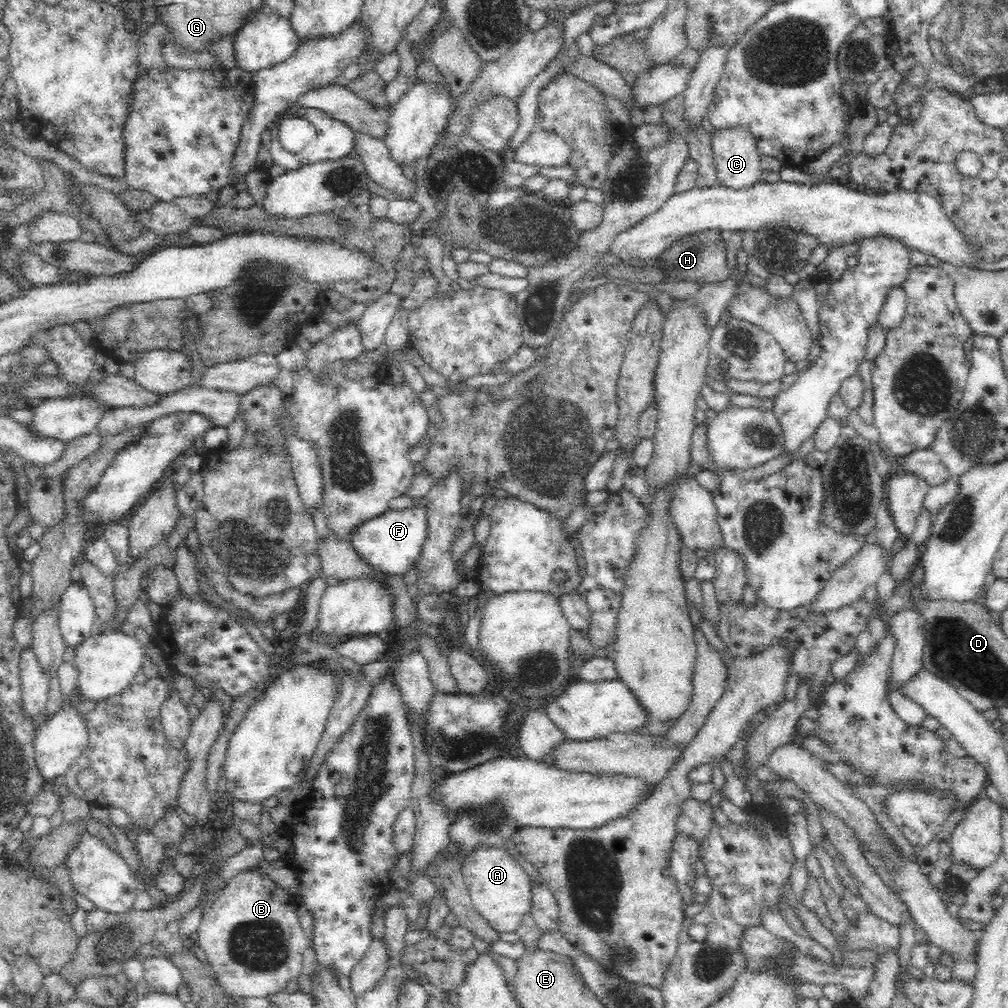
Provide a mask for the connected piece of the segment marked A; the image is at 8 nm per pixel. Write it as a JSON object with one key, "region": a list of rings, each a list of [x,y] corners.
{"region":[[[476,846],[462,860],[460,873],[464,879],[464,885],[468,887],[474,908],[490,923],[494,930],[514,932],[519,927],[522,917],[531,910],[530,878],[523,867],[501,846]]]}

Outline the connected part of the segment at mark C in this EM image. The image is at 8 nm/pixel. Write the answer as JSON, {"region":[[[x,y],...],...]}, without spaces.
{"region":[[[741,129],[717,130],[711,137],[716,185],[744,190],[760,181],[763,169],[752,135]]]}

